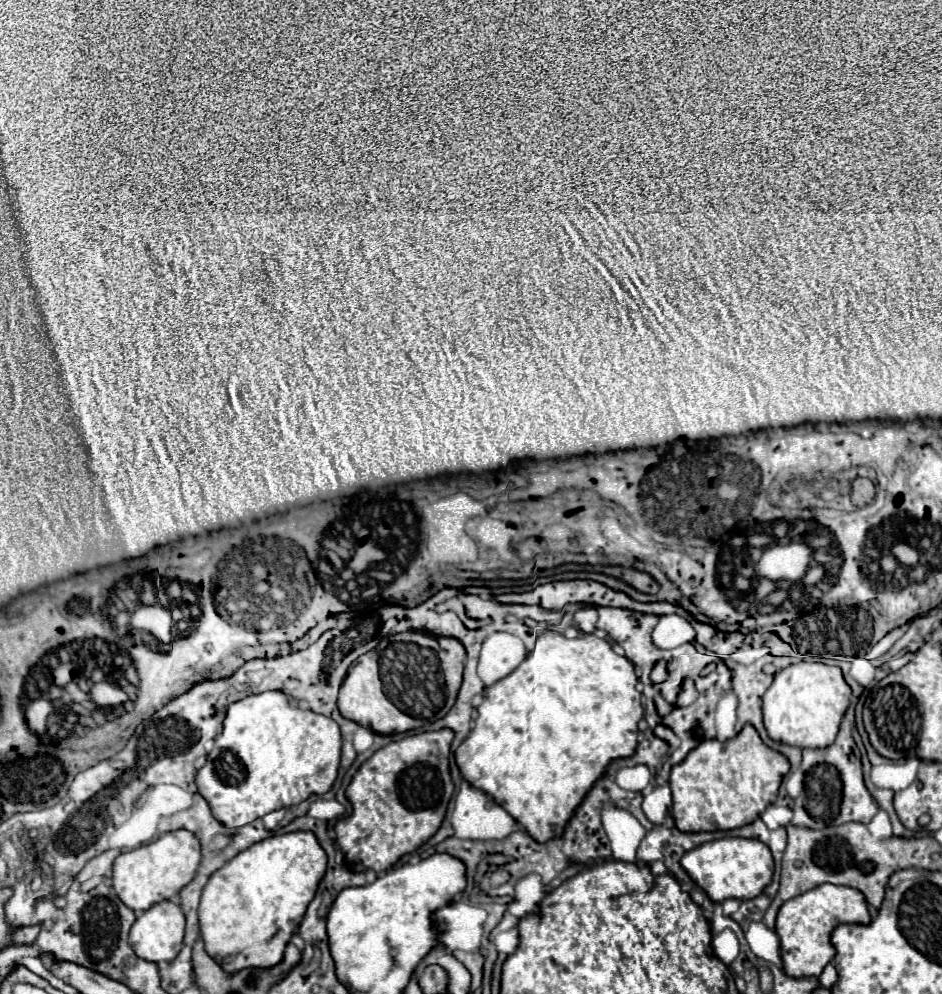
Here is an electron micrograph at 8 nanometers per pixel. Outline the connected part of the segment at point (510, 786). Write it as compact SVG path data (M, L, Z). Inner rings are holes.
M543 632L537 638L535 650L515 672L483 690L475 726L455 752L463 778L501 804L537 842L563 836L565 826L593 784L607 772L609 764L635 754L639 738L637 722L643 718L641 692L635 688L637 682L635 666L627 658L617 656L607 640L595 634L565 638L561 632Z

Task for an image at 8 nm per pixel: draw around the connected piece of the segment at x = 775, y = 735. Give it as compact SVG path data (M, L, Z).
M799 662L783 668L763 700L763 722L771 740L797 748L827 748L835 742L841 718L851 702L851 688L845 684L841 668Z

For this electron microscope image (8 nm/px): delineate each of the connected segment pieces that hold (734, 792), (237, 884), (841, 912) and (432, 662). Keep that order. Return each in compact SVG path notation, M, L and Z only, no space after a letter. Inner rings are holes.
M745 726L733 740L705 740L671 770L671 816L681 832L733 830L755 822L777 798L789 762L783 754L763 744L753 726Z
M291 832L269 836L237 854L223 868L213 872L201 894L199 928L205 952L229 974L245 968L273 968L283 962L285 946L297 932L307 906L315 898L319 882L327 872L327 854L313 832Z
M821 884L801 896L787 900L775 920L775 932L781 942L781 960L785 974L793 978L821 976L823 968L835 958L837 950L831 944L831 932L839 924L869 924L869 908L865 896L849 886Z
M411 630L391 638L389 664L383 656L371 650L349 668L337 702L341 716L377 734L403 734L441 720L455 706L465 662L465 648L459 640Z

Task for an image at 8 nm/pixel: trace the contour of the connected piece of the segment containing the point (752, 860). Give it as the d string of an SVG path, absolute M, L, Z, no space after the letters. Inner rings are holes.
M721 838L697 846L683 854L681 866L691 876L691 880L701 886L713 902L723 902L729 898L751 900L757 898L773 880L773 856L765 844L747 838Z

